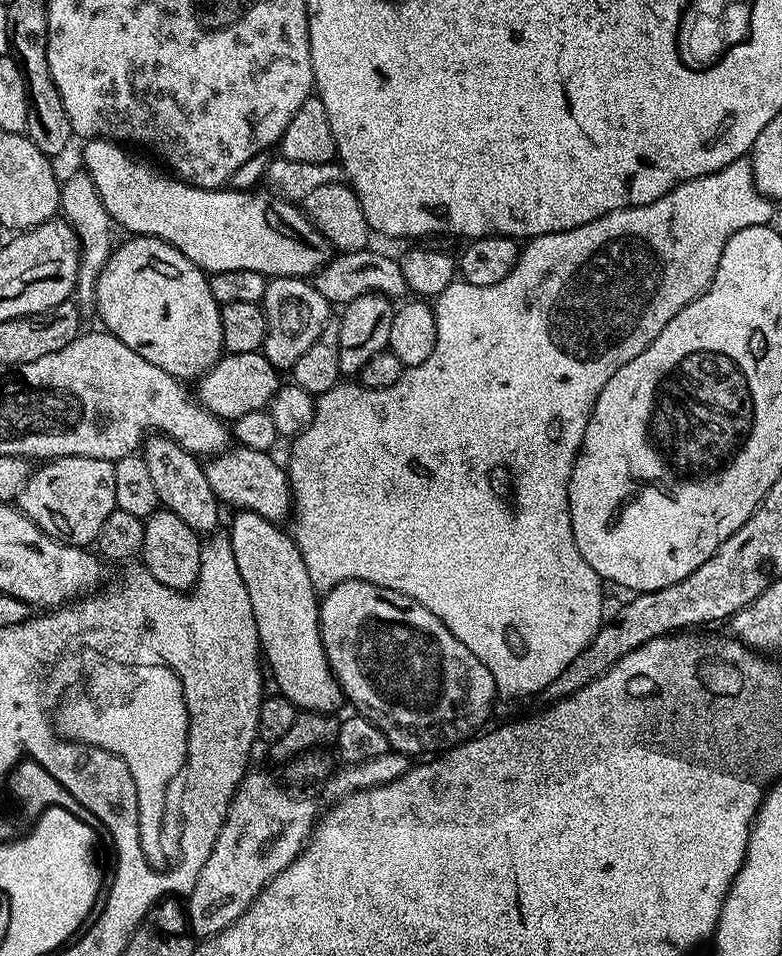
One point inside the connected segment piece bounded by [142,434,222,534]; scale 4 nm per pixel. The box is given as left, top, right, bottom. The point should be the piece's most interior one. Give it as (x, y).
(179, 476)

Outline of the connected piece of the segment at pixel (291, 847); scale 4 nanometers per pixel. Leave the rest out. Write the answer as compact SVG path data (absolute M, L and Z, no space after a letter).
M252 770L236 789L218 842L214 842L194 890L186 897L193 937L207 938L226 930L255 902L260 891L304 851L318 823L316 804L304 796L296 797L291 787L281 784L268 772Z

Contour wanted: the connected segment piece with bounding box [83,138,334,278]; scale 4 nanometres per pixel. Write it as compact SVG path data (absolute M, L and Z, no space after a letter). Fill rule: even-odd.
M92 138L84 148L84 164L88 175L97 187L113 225L122 227L132 236L153 236L174 246L190 262L194 262L205 273L229 272L230 270L254 270L269 278L274 276L315 277L316 273L328 265L334 249L322 233L316 229L307 211L299 203L286 200L271 191L213 190L196 188L167 171L159 172L152 164L139 160L127 152L115 140Z

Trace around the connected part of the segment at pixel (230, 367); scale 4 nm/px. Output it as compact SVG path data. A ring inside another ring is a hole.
M263 351L221 355L220 361L199 377L194 395L200 406L210 410L219 420L231 422L250 414L250 410L265 410L282 383L281 373L275 368Z

